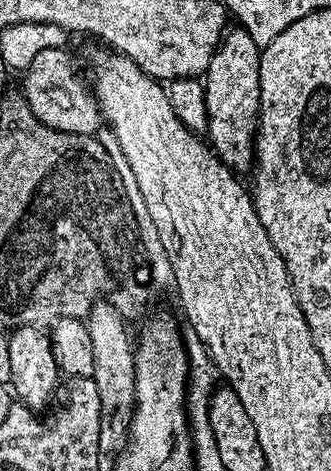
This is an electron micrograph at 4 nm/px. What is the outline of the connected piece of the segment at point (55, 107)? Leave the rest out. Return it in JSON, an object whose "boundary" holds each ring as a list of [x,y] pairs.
{"boundary":[[[66,47],[41,50],[41,54],[37,54],[37,58],[33,58],[31,65],[22,73],[23,85],[21,85],[21,91],[27,100],[27,105],[33,110],[33,114],[38,120],[45,122],[45,126],[49,126],[58,132],[72,132],[78,136],[95,136],[98,133],[99,124],[101,128],[99,103],[96,102],[88,81],[84,77],[83,81],[75,73],[75,68],[71,65],[71,56],[67,51]]]}

